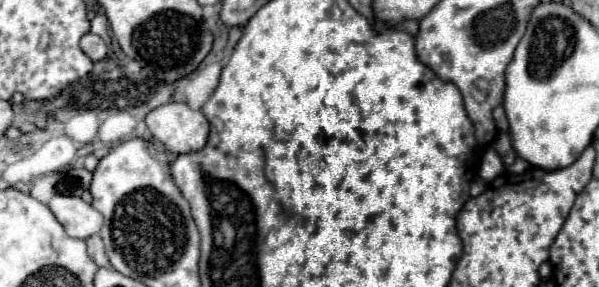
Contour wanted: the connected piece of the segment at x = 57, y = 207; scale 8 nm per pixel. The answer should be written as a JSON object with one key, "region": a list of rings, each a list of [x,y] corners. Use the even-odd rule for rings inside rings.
{"region":[[[55,194],[49,202],[49,210],[63,224],[65,232],[71,238],[87,240],[89,236],[93,236],[101,230],[101,222],[103,222],[101,214],[91,204],[83,202],[77,196]]]}

